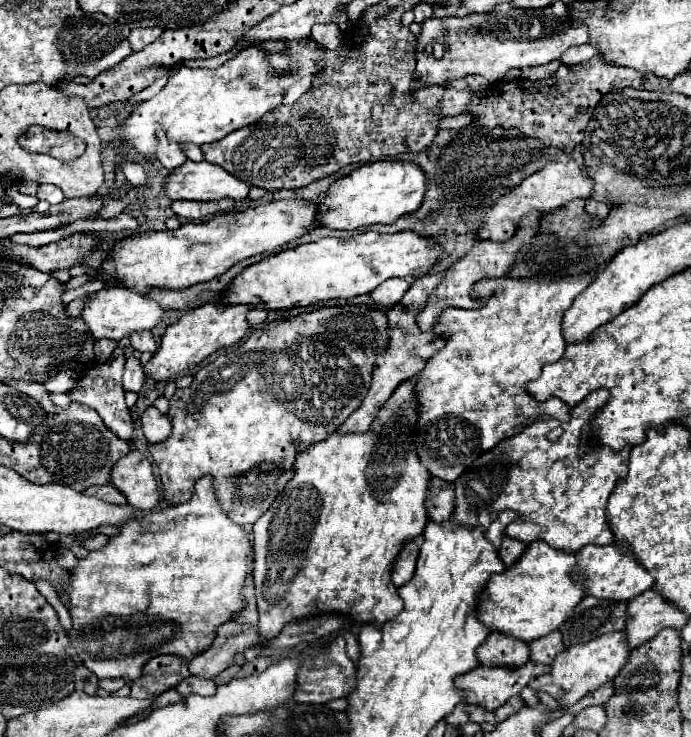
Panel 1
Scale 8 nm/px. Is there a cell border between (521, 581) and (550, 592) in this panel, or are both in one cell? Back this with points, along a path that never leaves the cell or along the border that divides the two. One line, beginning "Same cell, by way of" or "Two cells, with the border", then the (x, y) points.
Same cell, by way of (536, 585)

